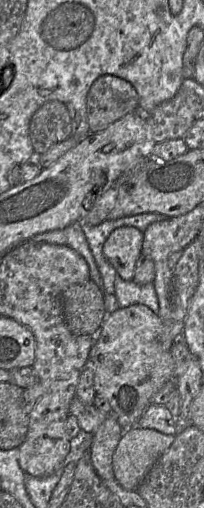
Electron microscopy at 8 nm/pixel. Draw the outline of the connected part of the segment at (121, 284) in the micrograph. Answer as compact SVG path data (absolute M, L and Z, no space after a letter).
M116 274L114 295L120 308L142 304L158 314L158 299L152 282L137 284L132 280L126 281Z

